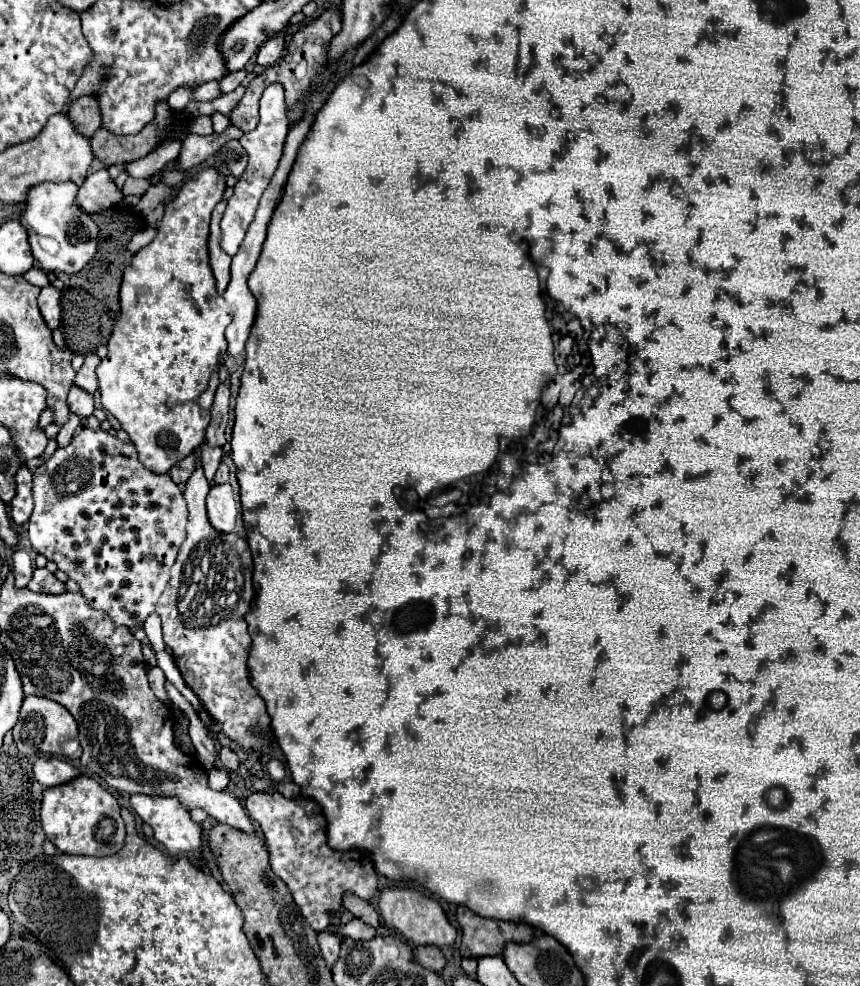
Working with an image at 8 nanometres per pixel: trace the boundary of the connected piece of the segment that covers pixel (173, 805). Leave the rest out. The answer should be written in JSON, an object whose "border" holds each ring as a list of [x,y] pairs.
{"border":[[[134,794],[130,798],[136,814],[154,828],[154,838],[164,844],[170,856],[184,856],[190,852],[202,852],[202,826],[190,818],[190,812],[176,798]]]}

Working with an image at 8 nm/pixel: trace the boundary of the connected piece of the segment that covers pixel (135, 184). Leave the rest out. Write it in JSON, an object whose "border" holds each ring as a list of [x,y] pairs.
{"border":[[[128,176],[126,184],[124,184],[124,196],[130,196],[130,194],[136,194],[136,196],[142,196],[146,190],[148,190],[150,182],[148,180],[142,180],[142,178],[132,178]]]}

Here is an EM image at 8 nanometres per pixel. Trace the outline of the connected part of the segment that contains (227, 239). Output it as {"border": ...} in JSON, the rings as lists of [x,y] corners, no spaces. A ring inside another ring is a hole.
{"border":[[[270,84],[260,100],[260,122],[258,126],[244,134],[240,138],[242,148],[248,152],[248,166],[244,170],[244,174],[238,178],[236,186],[234,186],[234,196],[228,200],[226,212],[222,216],[220,228],[222,228],[222,240],[220,240],[220,248],[234,256],[238,252],[238,246],[244,240],[244,234],[250,226],[250,222],[254,220],[256,208],[258,208],[258,200],[262,196],[262,192],[266,190],[266,186],[270,184],[270,178],[274,176],[278,162],[282,158],[282,148],[286,142],[286,134],[288,134],[288,108],[286,108],[286,96],[284,96],[284,88],[280,88],[282,84]]]}

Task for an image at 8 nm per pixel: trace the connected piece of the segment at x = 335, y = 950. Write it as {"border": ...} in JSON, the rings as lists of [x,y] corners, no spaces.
{"border":[[[332,928],[320,932],[320,950],[328,968],[334,968],[338,954],[340,954],[340,938],[332,932]]]}

